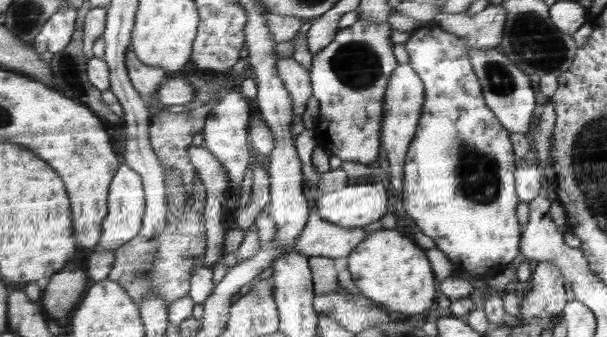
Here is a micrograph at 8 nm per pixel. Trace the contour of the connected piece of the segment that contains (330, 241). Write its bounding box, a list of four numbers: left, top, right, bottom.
[294,198,367,259]

